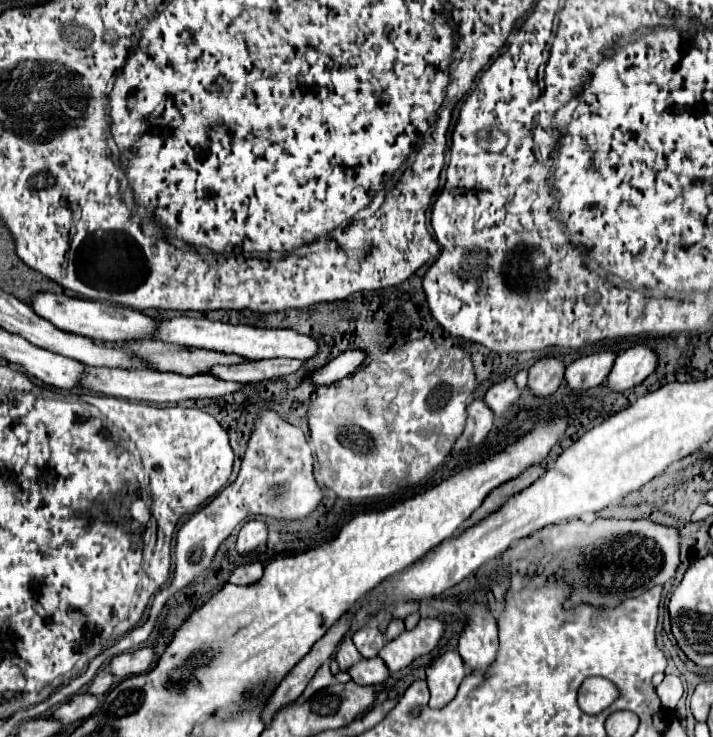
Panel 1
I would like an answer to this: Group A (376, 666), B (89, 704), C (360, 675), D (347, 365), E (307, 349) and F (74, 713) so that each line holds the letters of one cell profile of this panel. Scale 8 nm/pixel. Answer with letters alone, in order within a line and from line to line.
A C
B F
D
E

